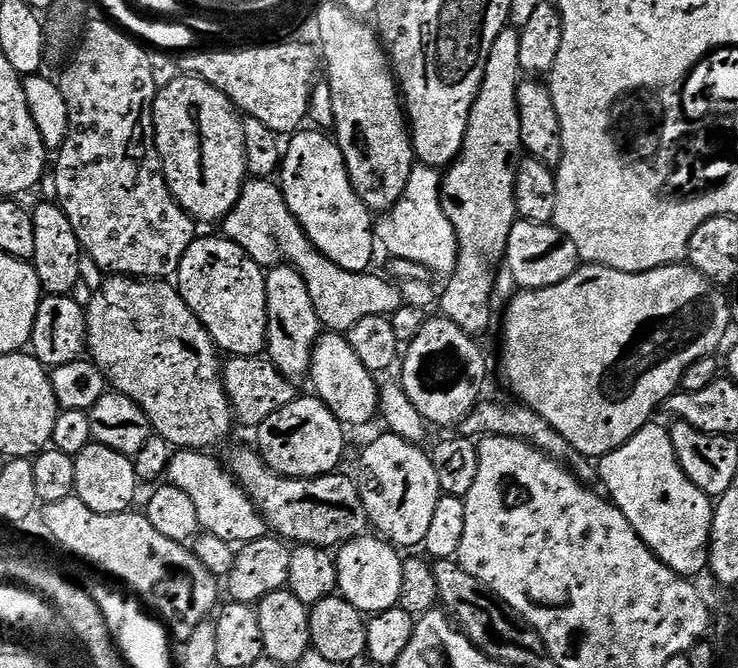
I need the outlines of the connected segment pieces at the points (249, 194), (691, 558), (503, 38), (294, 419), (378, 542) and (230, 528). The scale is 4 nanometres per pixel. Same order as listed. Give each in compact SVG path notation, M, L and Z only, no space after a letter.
M250 178L244 183L240 191L239 202L228 212L222 222L223 235L232 240L236 245L242 246L248 257L263 268L289 266L306 282L310 293L310 300L314 303L315 313L318 314L319 322L323 329L331 332L346 334L350 326L362 318L372 316L391 316L400 307L403 300L399 287L388 281L383 275L375 272L354 272L342 270L322 255L316 247L306 238L301 224L297 222L289 207L286 206L284 195L280 192L279 185L266 178Z
M650 422L638 434L634 434L622 446L599 457L598 480L604 483L603 491L610 497L611 503L630 522L630 526L642 538L642 542L670 570L679 576L696 578L708 566L708 539L712 533L713 501L682 470L672 445L672 434L667 427Z
M512 26L504 27L498 38L494 38L494 46L490 46L490 54L486 58L486 70L476 101L468 112L464 144L460 147L459 156L448 165L440 182L440 204L457 236L457 262L447 281L449 284L445 286L444 292L442 288L439 293L438 312L450 322L454 322L458 330L473 338L480 338L492 320L488 313L488 302L496 288L496 267L504 264L506 242L518 219L514 202L514 178L517 163L522 156L520 119L516 106L516 85L522 79L518 62L519 41L519 31Z
M301 395L286 406L276 408L266 422L255 429L255 447L260 457L280 476L293 476L308 480L311 476L326 476L335 473L338 458L346 445L345 425L315 395Z
M365 534L340 545L335 557L336 586L339 595L350 602L350 606L365 614L375 614L399 605L404 560L387 540L376 534Z
M176 450L168 463L167 483L190 498L190 506L194 506L194 514L198 518L203 531L214 534L214 538L222 538L227 544L239 546L249 544L266 535L266 525L260 511L254 506L243 488L236 483L235 476L227 471L223 463L208 456L207 451Z

